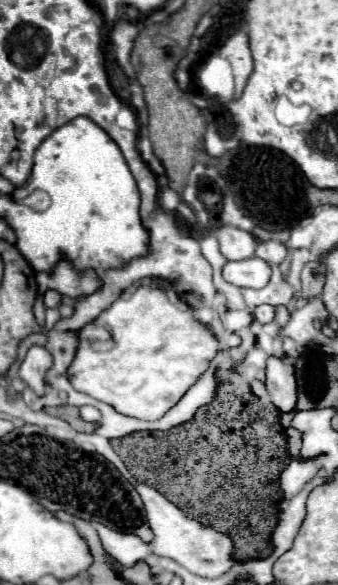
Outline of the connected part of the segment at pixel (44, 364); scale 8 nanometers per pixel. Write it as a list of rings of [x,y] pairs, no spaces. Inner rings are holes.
[[[31,346],[27,350],[27,356],[19,368],[19,376],[21,376],[21,380],[25,380],[29,384],[31,390],[35,390],[35,394],[45,392],[45,372],[51,366],[51,362],[53,362],[53,358],[45,348]]]

